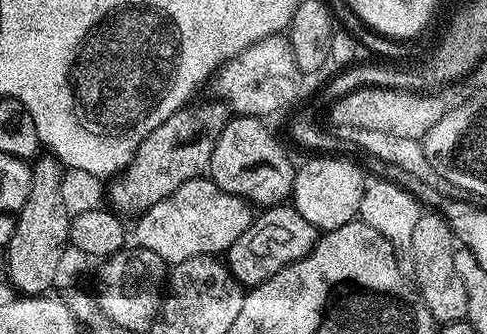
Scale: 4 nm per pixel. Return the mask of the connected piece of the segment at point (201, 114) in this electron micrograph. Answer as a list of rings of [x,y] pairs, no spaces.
[[[194,101],[182,110],[176,110],[155,132],[151,132],[139,144],[139,148],[128,169],[120,179],[117,188],[112,189],[111,202],[118,211],[126,210],[132,216],[140,216],[145,211],[159,204],[159,200],[167,200],[175,188],[183,188],[187,180],[202,177],[208,171],[209,161],[215,152],[215,144],[228,124],[231,111],[224,101]]]

